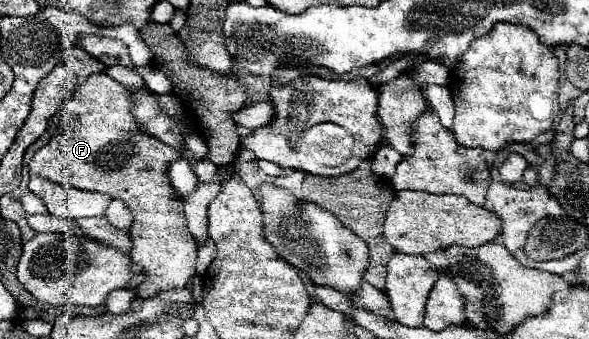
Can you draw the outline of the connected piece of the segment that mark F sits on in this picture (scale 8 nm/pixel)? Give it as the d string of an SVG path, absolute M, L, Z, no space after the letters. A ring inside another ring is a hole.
M105 73L89 75L77 85L73 97L61 105L61 115L71 119L67 129L41 147L29 161L29 173L81 191L107 193L121 199L133 213L131 261L143 271L137 297L153 297L159 291L185 287L196 275L197 247L187 235L183 203L173 199L173 187L165 175L167 165L179 159L179 151L145 135L133 115L127 89Z

